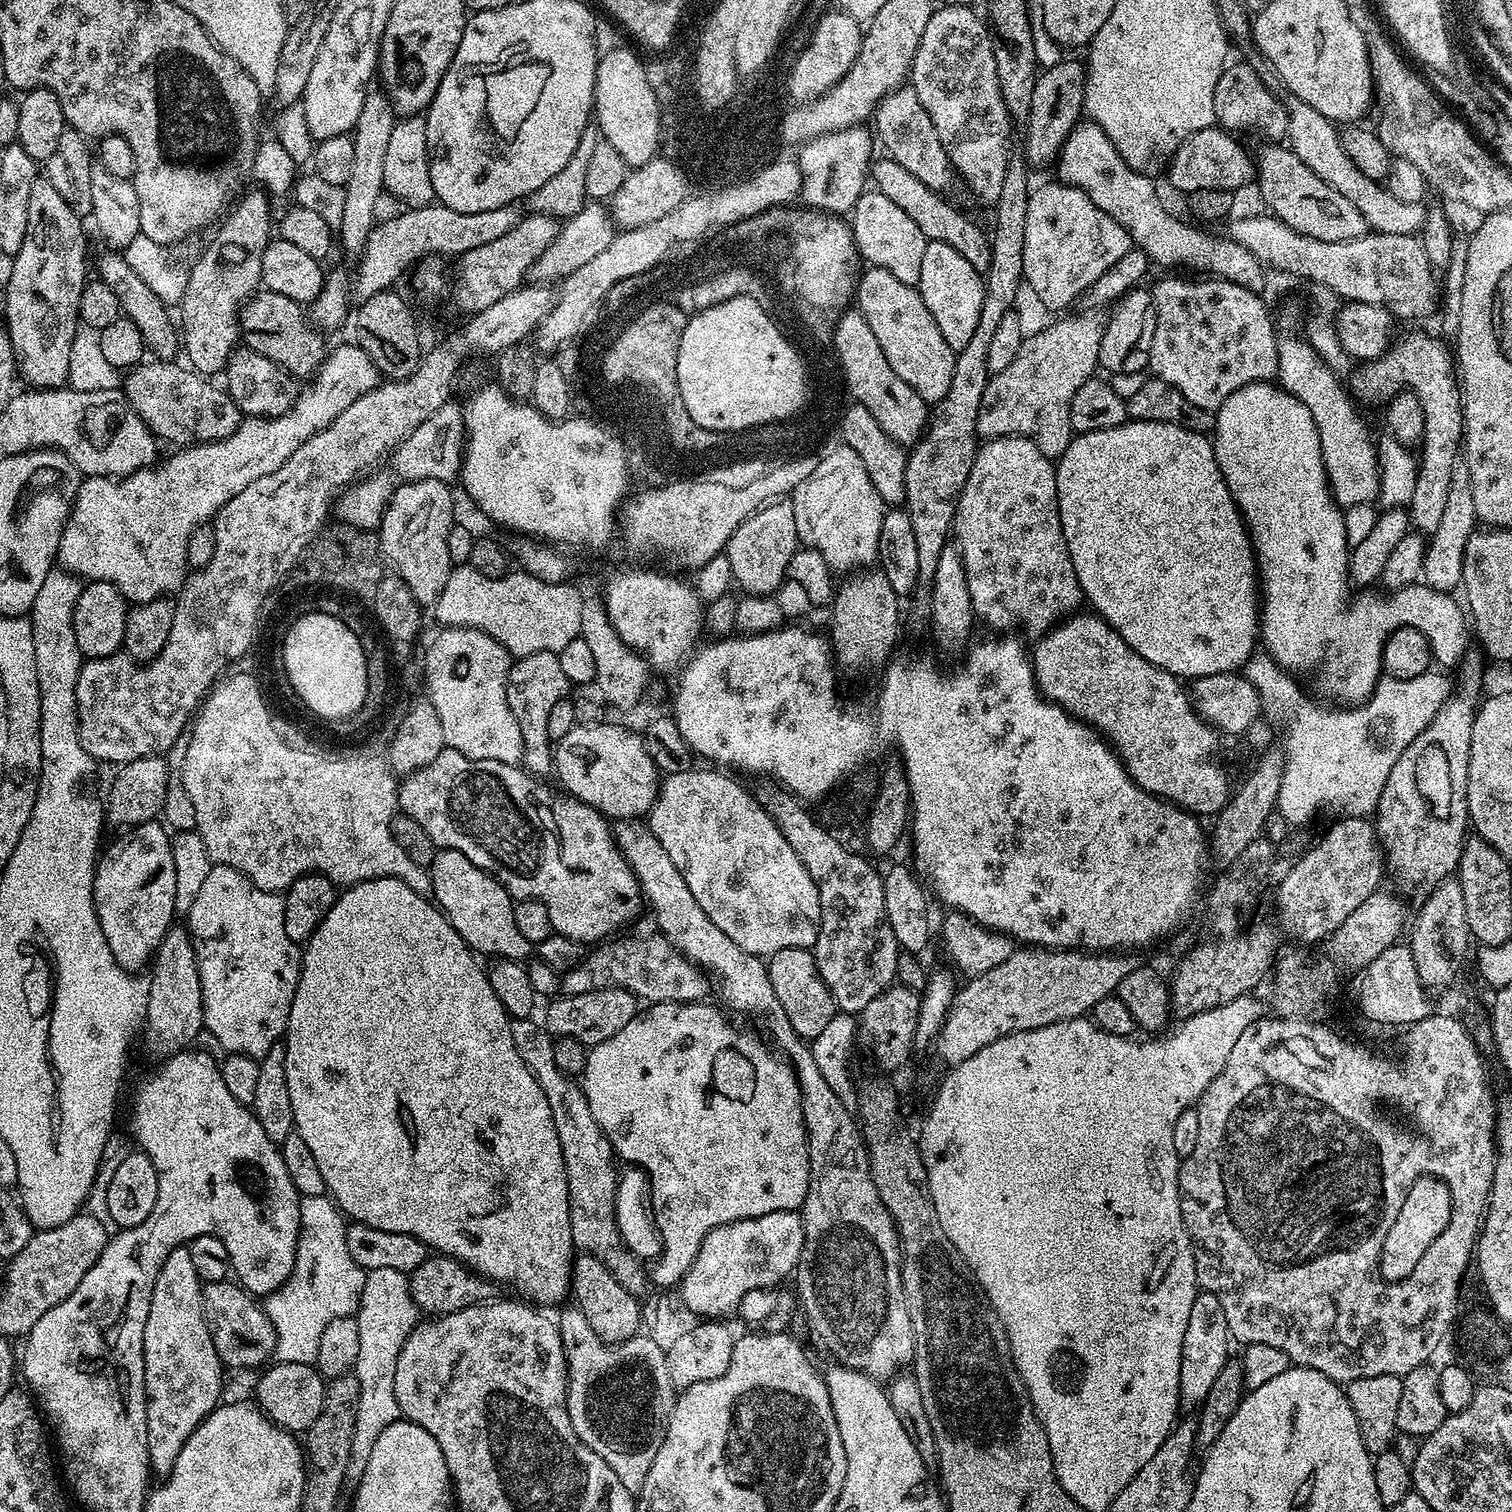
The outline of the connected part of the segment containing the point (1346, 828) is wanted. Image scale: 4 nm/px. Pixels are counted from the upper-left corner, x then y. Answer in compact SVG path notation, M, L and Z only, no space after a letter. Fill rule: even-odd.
M1345 816L1337 819L1337 824L1289 870L1284 876L1284 881L1276 888L1276 912L1284 923L1284 928L1304 936L1308 944L1315 940L1327 941L1334 930L1370 898L1381 887L1380 879L1386 876L1386 857L1381 849L1380 841L1376 838L1376 829L1373 821L1368 818Z

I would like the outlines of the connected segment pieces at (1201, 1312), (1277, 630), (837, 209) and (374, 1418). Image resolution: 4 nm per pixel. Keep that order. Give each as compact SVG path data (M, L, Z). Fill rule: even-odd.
M1203 1290L1197 1291L1194 1306L1190 1306L1190 1322L1186 1326L1186 1334L1182 1338L1182 1366L1180 1367L1180 1407L1181 1409L1199 1409L1204 1403L1206 1394L1210 1394L1210 1386L1214 1386L1214 1378L1222 1366L1230 1359L1228 1353L1230 1337L1226 1326L1226 1310L1222 1310L1218 1298Z
M1275 383L1247 384L1242 386L1242 390L1234 390L1234 394L1230 394L1230 398L1226 398L1219 408L1215 409L1214 415L1216 418L1214 429L1216 461L1220 467L1222 478L1234 498L1234 502L1240 508L1240 514L1244 517L1244 525L1248 528L1248 536L1252 539L1252 548L1256 551L1256 567L1258 569L1258 584L1260 587L1258 592L1258 611L1260 613L1258 640L1262 645L1263 651L1272 656L1274 662L1280 664L1287 673L1315 672L1316 688L1325 696L1323 699L1328 702L1335 702L1340 706L1359 705L1371 698L1376 684L1379 683L1382 677L1380 663L1382 662L1384 643L1386 638L1390 638L1390 634L1394 634L1394 630L1399 628L1417 628L1422 630L1422 634L1426 634L1426 638L1432 647L1433 661L1437 665L1441 664L1441 666L1439 665L1441 669L1455 669L1469 651L1468 636L1470 640L1470 624L1466 619L1466 612L1462 607L1461 601L1459 599L1456 601L1455 595L1439 592L1426 583L1417 582L1408 584L1405 588L1389 591L1387 594L1383 591L1380 591L1380 593L1374 592L1376 590L1364 590L1359 593L1361 596L1356 596L1352 601L1348 601L1348 588L1350 589L1348 576L1350 545L1345 538L1344 513L1340 505L1332 499L1332 490L1328 486L1328 475L1324 469L1321 425L1312 417L1310 410L1306 410L1304 403L1296 395L1284 391L1283 388Z
M857 126L827 132L799 145L798 163L800 173L804 175L799 199L809 209L819 209L821 212L833 214L851 213L858 198L866 191L866 185L870 180L870 165L874 159L874 136L866 129L867 127Z
M394 1269L365 1271L360 1305L356 1307L354 1315L360 1335L360 1349L354 1369L360 1397L354 1422L354 1438L350 1442L350 1460L344 1474L345 1481L352 1486L360 1483L366 1462L370 1462L370 1450L374 1450L374 1442L378 1442L378 1434L382 1434L386 1426L401 1419L398 1398L394 1398L394 1366L398 1362L401 1341L392 1336L406 1337L416 1329L418 1323L418 1309L410 1294L408 1276Z

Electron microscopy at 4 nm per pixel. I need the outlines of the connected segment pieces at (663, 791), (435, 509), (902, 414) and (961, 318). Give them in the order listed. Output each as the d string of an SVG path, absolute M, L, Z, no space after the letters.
M699 768L663 777L652 811L646 816L648 829L662 842L662 850L670 854L682 878L686 878L686 886L690 886L698 906L706 910L706 918L710 918L730 942L761 958L770 957L783 948L811 949L820 929L820 903L818 886L814 886L814 878L810 878L806 866L802 866L802 858L794 854L782 830L751 791L747 792L738 781L723 776L728 775L723 771Z
M410 480L401 483L384 510L378 529L378 545L383 559L409 587L421 606L435 605L453 570L446 538L454 523L452 492L442 480Z
M847 310L840 316L833 332L835 359L838 361L839 375L843 387L852 395L851 399L857 404L864 404L870 414L894 442L905 446L916 443L928 426L930 415L929 405L920 395L894 370L890 370L890 362L886 362L886 354L882 354L882 346L878 346L878 338L874 338L874 330L870 330L870 322L859 310Z
M928 241L926 255L922 258L922 274L918 291L922 302L926 302L926 310L930 310L930 318L938 322L938 331L942 333L942 338L946 338L946 346L950 346L953 352L960 352L970 343L970 338L974 334L974 329L978 326L978 314L982 314L982 298L984 297L985 277L958 250L946 246L946 242Z

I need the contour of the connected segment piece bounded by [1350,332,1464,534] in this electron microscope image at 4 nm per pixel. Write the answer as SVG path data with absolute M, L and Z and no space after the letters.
M1424 332L1397 335L1381 356L1357 367L1360 369L1352 376L1352 388L1350 384L1351 395L1368 404L1383 405L1401 390L1412 392L1418 402L1422 402L1424 458L1422 456L1418 462L1416 496L1410 503L1411 527L1421 534L1438 530L1464 439L1464 402L1458 383L1458 368L1449 345L1443 339L1437 339Z

